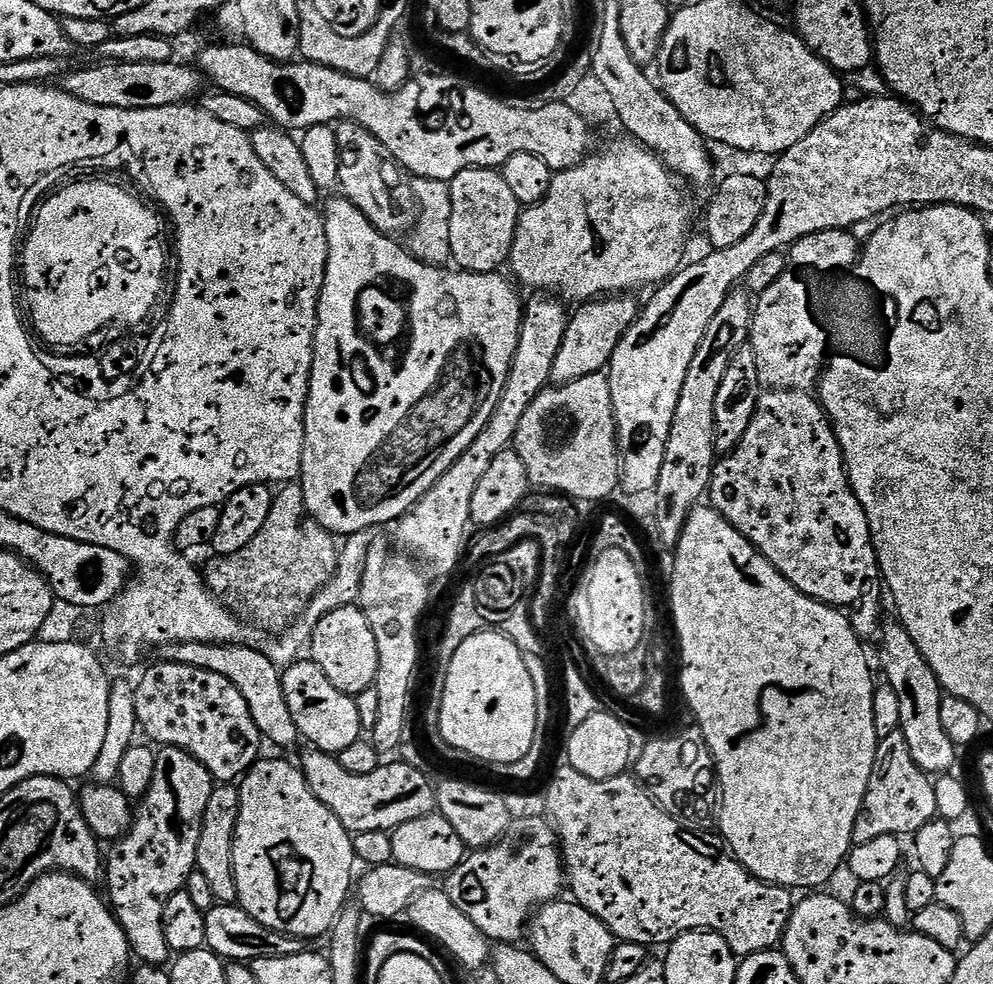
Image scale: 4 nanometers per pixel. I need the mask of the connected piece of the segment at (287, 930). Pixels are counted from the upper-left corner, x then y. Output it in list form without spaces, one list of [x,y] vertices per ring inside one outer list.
[[[261,759],[253,764],[247,776],[243,777],[239,790],[240,813],[238,814],[238,826],[234,838],[234,874],[238,886],[236,899],[240,907],[246,910],[246,914],[250,914],[250,918],[262,922],[262,926],[270,926],[270,930],[283,932],[286,936],[299,936],[305,942],[311,942],[315,936],[327,937],[332,931],[332,923],[340,917],[340,911],[349,903],[350,893],[354,888],[352,867],[357,867],[358,861],[352,849],[352,836],[342,826],[342,822],[338,822],[338,818],[334,813],[322,802],[318,802],[318,798],[312,793],[310,786],[306,782],[303,772],[293,761],[291,764],[288,760]]]

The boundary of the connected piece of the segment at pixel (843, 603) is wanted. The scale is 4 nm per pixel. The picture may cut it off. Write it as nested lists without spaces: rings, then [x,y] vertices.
[[[768,390],[761,395],[742,442],[712,469],[710,504],[802,594],[832,608],[846,610],[853,630],[861,641],[868,642],[882,628],[882,577],[866,510],[862,510],[848,481],[840,443],[819,399],[804,392],[788,391]]]

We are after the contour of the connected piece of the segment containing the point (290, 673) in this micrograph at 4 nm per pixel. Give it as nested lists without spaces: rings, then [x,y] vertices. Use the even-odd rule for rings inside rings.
[[[301,658],[283,669],[282,691],[286,694],[290,714],[294,717],[294,724],[298,726],[301,737],[305,741],[308,739],[315,751],[339,754],[346,750],[346,746],[354,746],[354,742],[362,739],[355,699],[338,690],[338,686],[333,686],[330,678],[322,674],[311,658]]]

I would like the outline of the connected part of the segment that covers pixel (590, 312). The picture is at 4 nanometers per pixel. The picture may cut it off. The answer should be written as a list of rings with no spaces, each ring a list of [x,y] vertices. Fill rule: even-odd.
[[[616,294],[611,298],[601,299],[599,302],[584,302],[579,305],[580,308],[571,313],[568,329],[562,338],[562,350],[558,350],[558,358],[554,358],[554,370],[552,371],[551,383],[553,385],[569,384],[578,378],[586,378],[603,373],[607,369],[609,362],[612,360],[614,350],[618,342],[630,330],[630,326],[636,320],[638,315],[638,304],[636,308],[637,297],[632,294]]]

